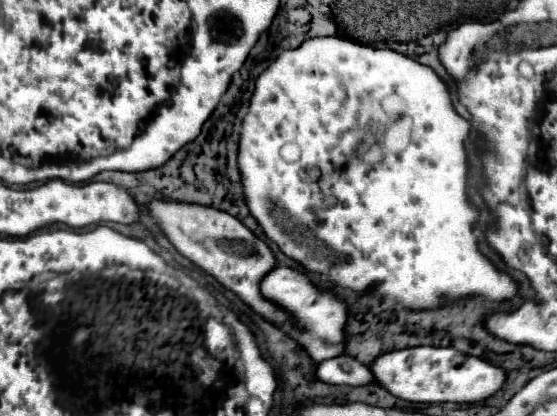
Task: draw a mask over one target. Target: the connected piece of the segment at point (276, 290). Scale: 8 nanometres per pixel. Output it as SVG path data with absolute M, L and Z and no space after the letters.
M276 266L272 272L268 272L268 276L264 276L264 280L260 280L260 294L272 300L272 304L280 304L280 308L288 312L290 320L274 326L292 338L314 362L322 362L344 352L342 328L346 324L346 306L334 294L318 292L306 274L286 266Z

